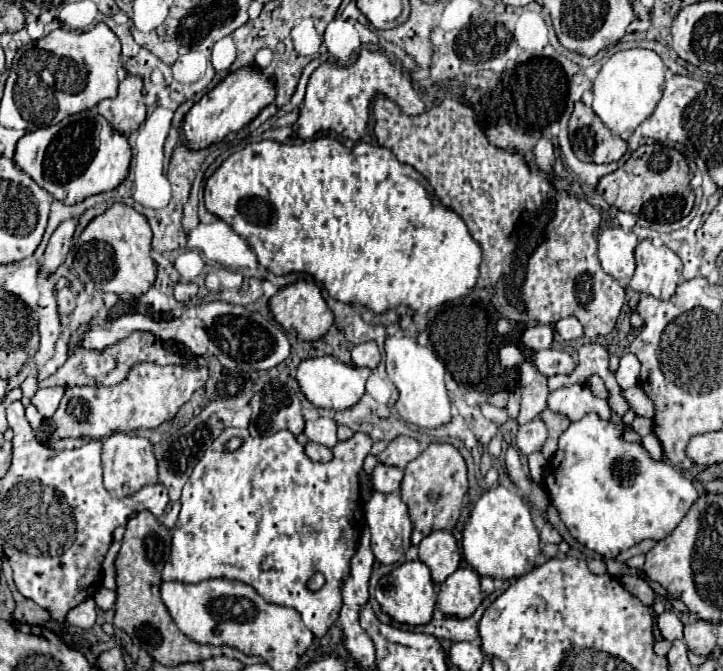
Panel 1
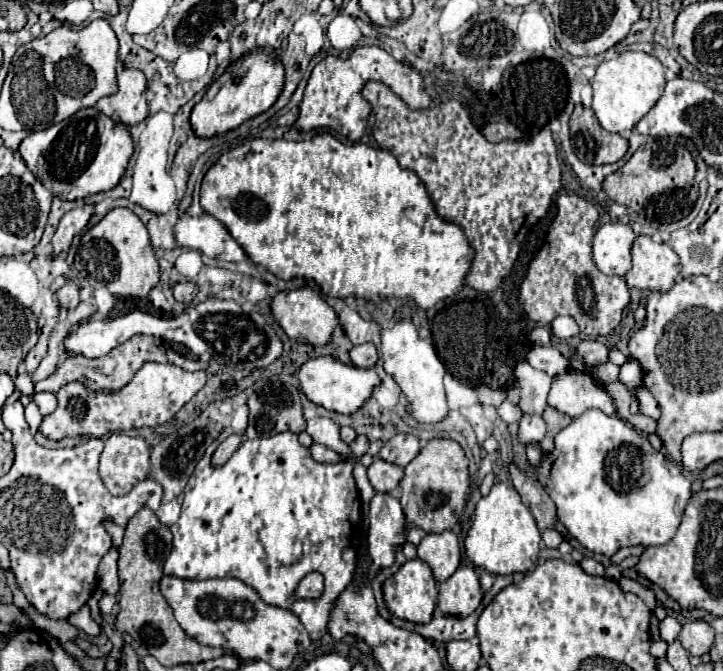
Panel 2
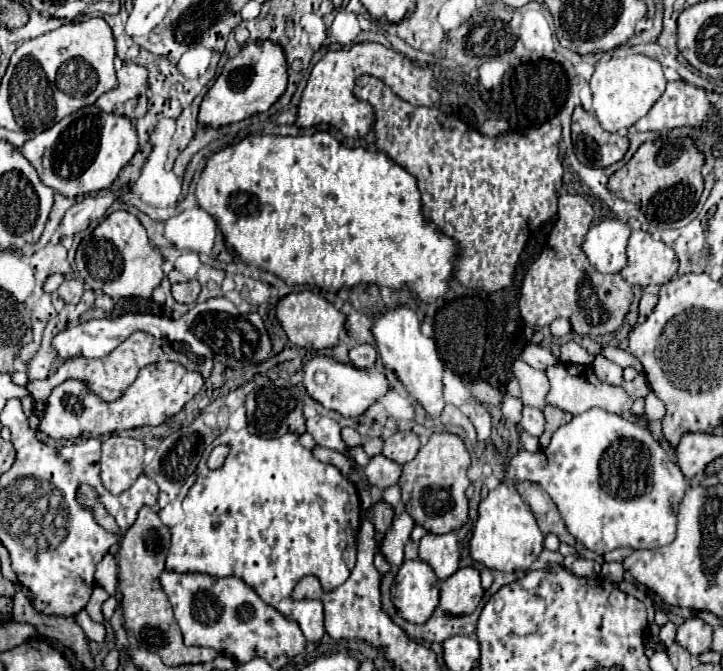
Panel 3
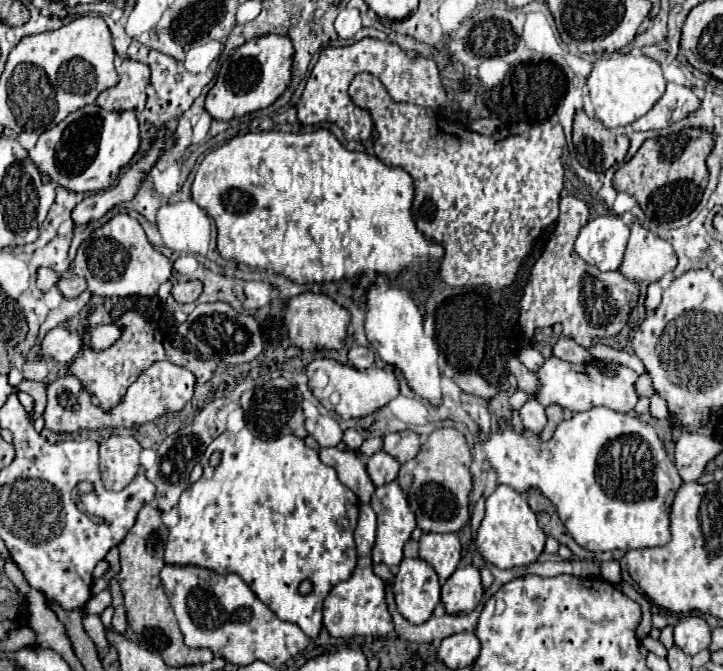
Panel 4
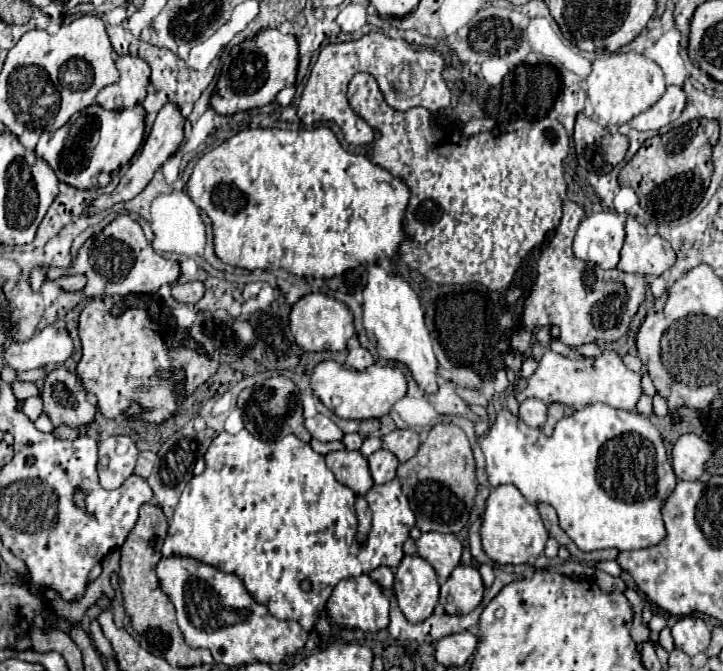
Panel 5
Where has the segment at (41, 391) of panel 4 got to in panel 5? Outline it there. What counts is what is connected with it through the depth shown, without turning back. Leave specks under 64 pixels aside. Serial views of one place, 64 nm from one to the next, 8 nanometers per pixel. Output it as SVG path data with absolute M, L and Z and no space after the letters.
M16 380L16 382L12 384L12 390L14 390L14 396L16 396L18 400L26 400L28 396L38 396L38 394L40 394L40 390L36 388L36 384L32 384L32 382L22 382L22 380Z

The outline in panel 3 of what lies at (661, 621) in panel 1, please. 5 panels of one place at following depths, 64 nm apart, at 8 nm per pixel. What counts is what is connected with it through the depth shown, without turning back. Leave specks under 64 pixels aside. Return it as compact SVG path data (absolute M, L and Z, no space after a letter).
M668 622L666 626L660 628L660 642L668 648L674 644L674 636L676 636L676 626L672 622Z

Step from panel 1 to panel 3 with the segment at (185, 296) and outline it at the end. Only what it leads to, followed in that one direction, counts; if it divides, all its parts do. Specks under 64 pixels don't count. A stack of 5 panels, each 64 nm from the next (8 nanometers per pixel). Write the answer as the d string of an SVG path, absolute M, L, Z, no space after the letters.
M188 280L184 284L172 284L172 296L176 302L192 304L192 302L196 302L198 294L200 294L200 282L198 280Z

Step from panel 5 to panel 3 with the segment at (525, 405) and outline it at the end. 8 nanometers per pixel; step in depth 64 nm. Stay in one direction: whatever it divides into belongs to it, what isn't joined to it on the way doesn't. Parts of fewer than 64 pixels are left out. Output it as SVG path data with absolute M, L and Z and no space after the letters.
M524 406L520 424L522 424L522 428L528 434L532 434L532 436L538 438L544 432L544 412L540 408L528 408L528 406Z

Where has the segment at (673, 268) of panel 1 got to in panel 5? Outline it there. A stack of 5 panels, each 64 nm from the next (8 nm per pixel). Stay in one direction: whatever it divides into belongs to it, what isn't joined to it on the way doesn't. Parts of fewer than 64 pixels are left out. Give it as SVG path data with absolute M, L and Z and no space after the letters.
M634 216L626 220L626 238L620 250L618 268L644 276L664 274L676 260L672 246L658 234L650 234Z

